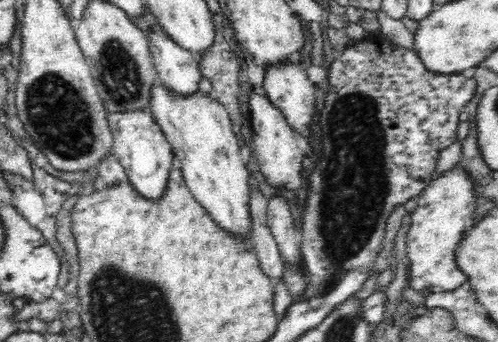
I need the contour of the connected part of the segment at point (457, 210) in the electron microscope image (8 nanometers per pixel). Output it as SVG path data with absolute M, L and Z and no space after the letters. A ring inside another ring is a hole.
M458 163L440 173L422 192L417 200L418 206L411 214L411 226L406 238L412 288L454 290L468 278L458 263L458 250L476 222L480 200L482 195L478 190L476 176Z

